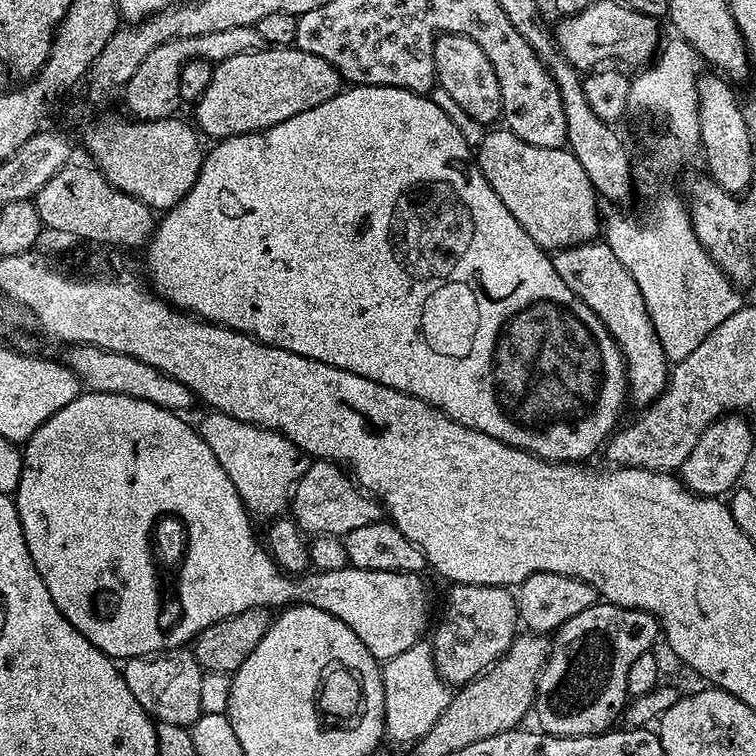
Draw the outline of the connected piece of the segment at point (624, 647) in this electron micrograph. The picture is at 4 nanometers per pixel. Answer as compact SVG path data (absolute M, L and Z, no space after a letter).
M597 602L582 610L582 614L574 614L574 618L557 628L551 637L548 661L545 662L536 683L534 717L540 723L537 724L539 731L549 732L551 736L597 736L599 732L609 731L615 725L612 723L621 719L630 699L630 666L634 666L638 654L646 654L652 650L660 635L660 623L656 618L637 608Z

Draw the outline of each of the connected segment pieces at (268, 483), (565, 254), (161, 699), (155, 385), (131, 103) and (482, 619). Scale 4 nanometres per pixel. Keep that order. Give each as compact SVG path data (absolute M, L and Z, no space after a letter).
M215 410L207 414L209 416L198 424L200 437L214 450L218 466L222 466L230 482L234 482L234 490L238 490L244 507L257 517L279 517L283 513L280 511L289 507L292 489L306 467L300 449L271 428L259 428L257 424L247 424Z
M589 242L575 244L573 248L561 248L552 256L554 270L574 290L574 294L594 314L598 314L606 330L614 338L616 345L624 356L624 367L628 370L628 391L630 400L639 406L647 406L664 393L668 385L670 361L662 350L662 342L658 342L658 334L654 330L654 322L646 310L646 298L642 298L642 290L638 290L638 282L618 262L618 254L610 250L606 242Z
M168 650L163 654L153 654L135 660L123 661L124 681L138 698L148 715L156 722L174 722L174 726L191 729L202 714L202 678L204 669L196 660L192 650Z
M77 344L69 347L67 352L66 364L89 392L126 394L130 398L142 398L146 402L154 402L154 406L162 406L177 414L187 413L187 408L194 404L192 391L182 386L182 382L178 382L173 376L154 370L154 366L138 358L98 348L94 344Z
M255 27L235 28L234 30L218 30L214 34L198 34L180 36L170 42L156 46L146 56L145 61L134 72L134 77L125 84L122 95L126 102L127 112L133 119L138 120L165 120L171 119L182 104L180 82L182 66L192 60L208 60L218 65L226 58L234 58L234 54L256 52L265 47L263 38L257 34Z
M452 584L449 589L448 597L444 600L444 613L437 624L435 621L430 632L432 657L436 673L444 679L445 684L463 686L487 672L516 639L516 598L507 587L485 584Z

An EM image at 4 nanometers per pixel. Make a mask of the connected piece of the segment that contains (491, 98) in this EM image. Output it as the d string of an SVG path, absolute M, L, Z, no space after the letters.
M453 32L437 35L434 42L434 66L439 88L446 90L446 94L450 94L450 98L454 98L454 102L458 102L458 106L470 114L470 118L475 118L485 126L495 125L501 119L504 111L502 86L498 86L498 74L494 74L494 66L478 42Z

